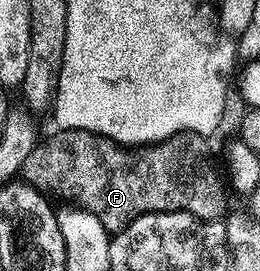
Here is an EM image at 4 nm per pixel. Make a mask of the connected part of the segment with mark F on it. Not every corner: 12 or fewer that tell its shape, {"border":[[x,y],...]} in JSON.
{"border":[[198,133],[127,148],[41,140],[23,180],[119,231],[147,213],[229,212]]}

